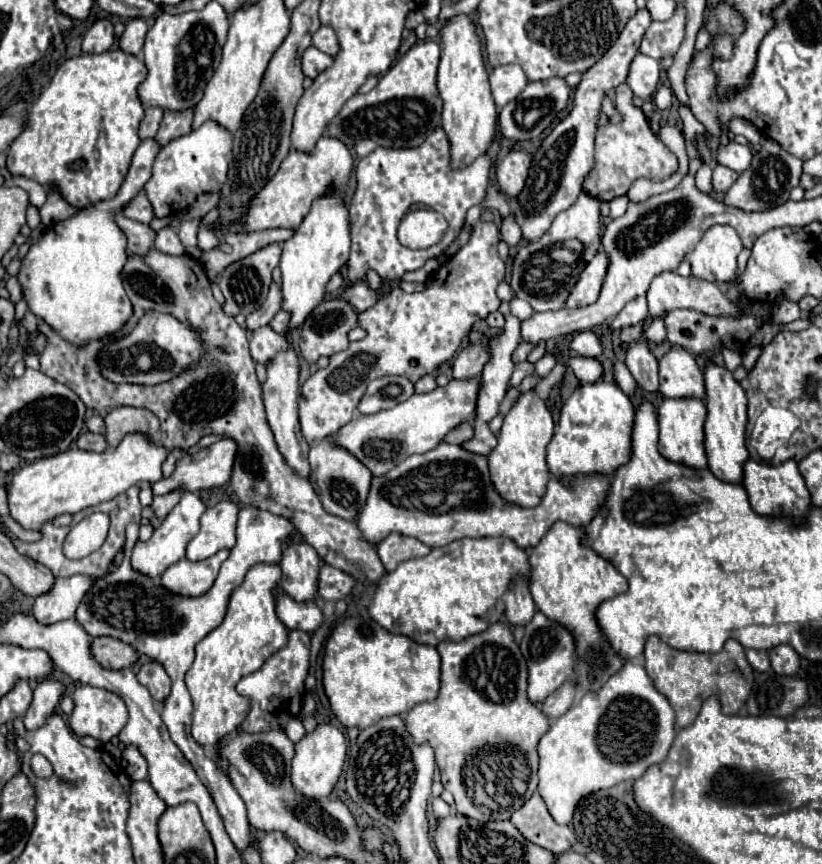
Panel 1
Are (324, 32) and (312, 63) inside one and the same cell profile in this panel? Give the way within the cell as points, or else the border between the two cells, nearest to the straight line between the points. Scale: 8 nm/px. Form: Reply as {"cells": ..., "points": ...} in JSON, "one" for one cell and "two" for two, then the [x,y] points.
{"cells":"two","points":[[312,44],[315,47],[317,47],[317,49],[323,51],[323,53],[328,53],[329,55],[334,56]]}

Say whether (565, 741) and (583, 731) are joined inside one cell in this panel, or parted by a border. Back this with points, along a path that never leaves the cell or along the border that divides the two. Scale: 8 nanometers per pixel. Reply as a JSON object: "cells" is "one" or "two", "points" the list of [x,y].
{"cells":"one","points":[[574,736]]}

